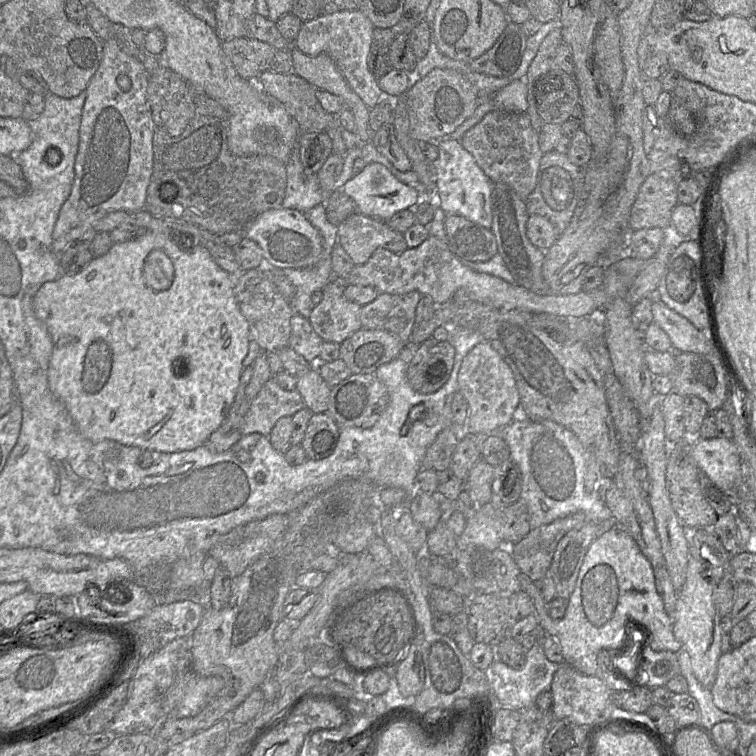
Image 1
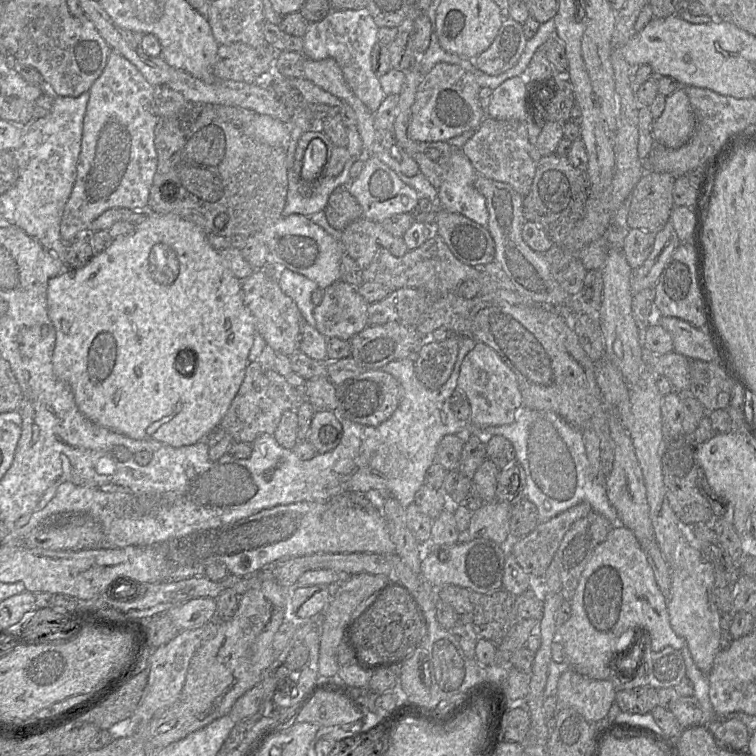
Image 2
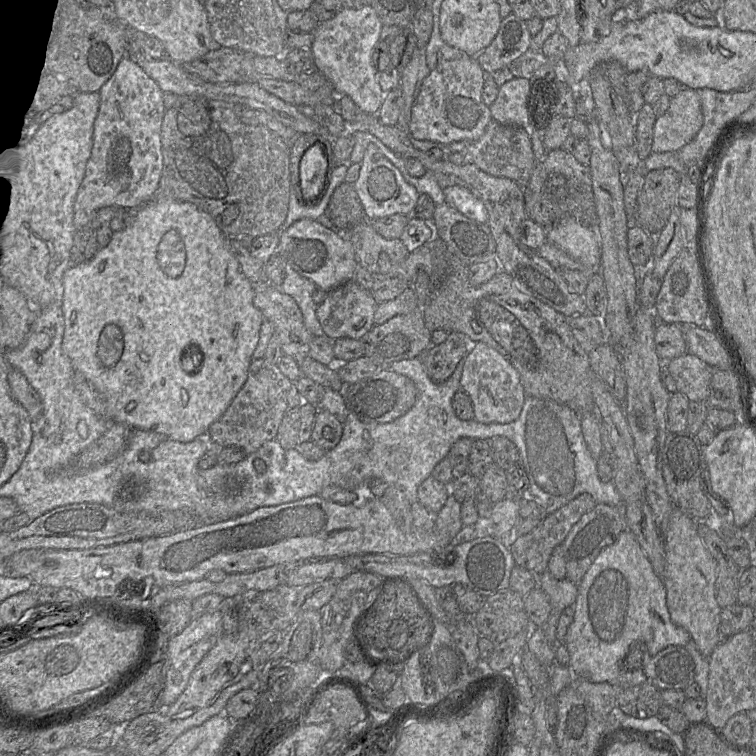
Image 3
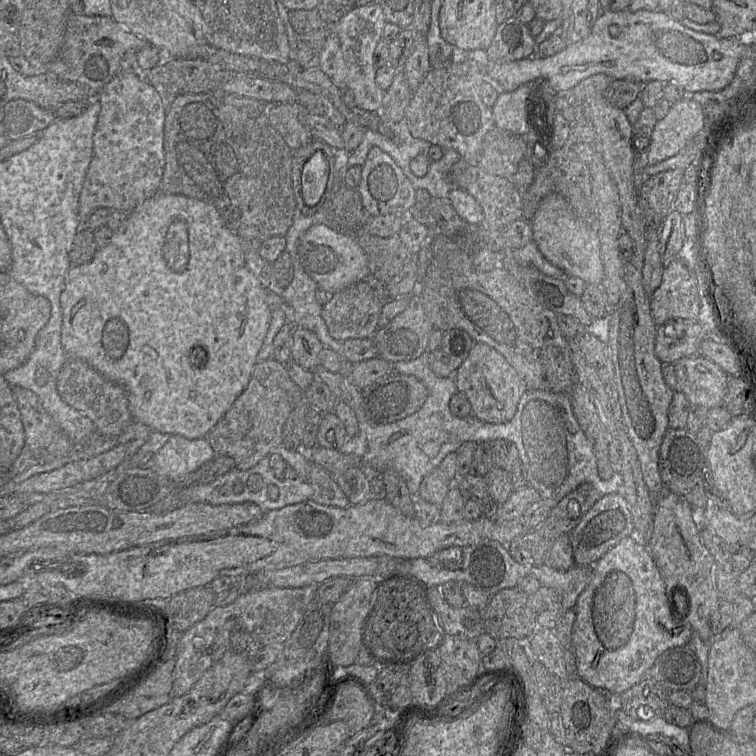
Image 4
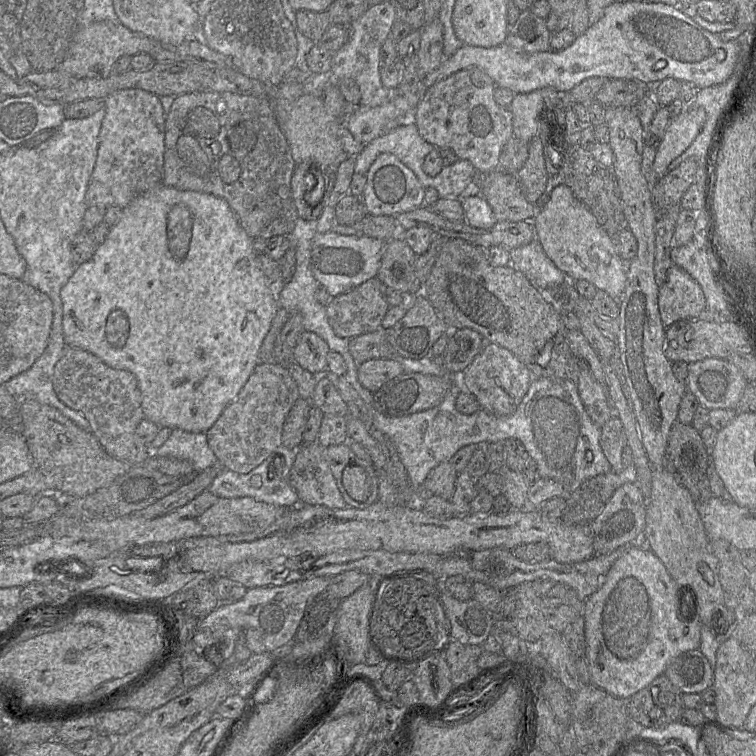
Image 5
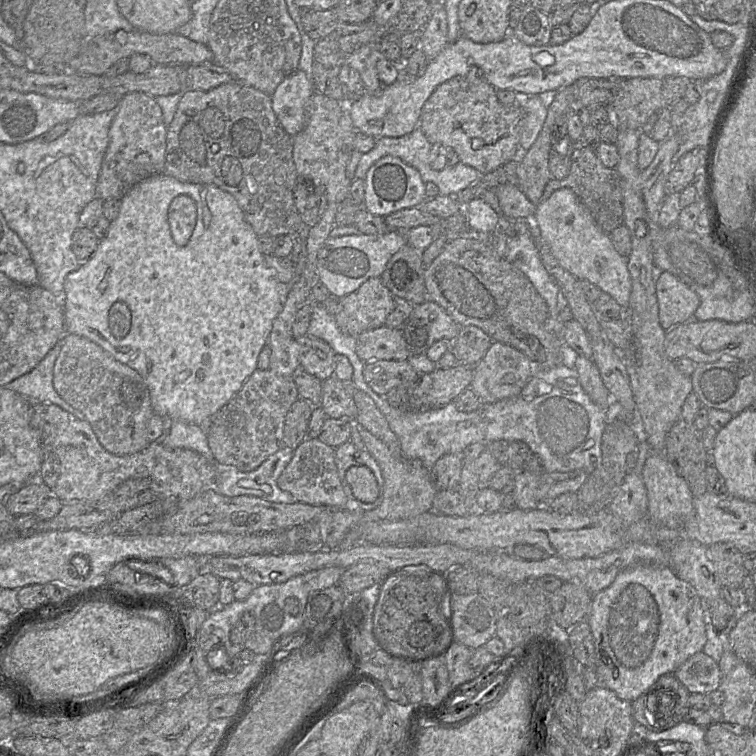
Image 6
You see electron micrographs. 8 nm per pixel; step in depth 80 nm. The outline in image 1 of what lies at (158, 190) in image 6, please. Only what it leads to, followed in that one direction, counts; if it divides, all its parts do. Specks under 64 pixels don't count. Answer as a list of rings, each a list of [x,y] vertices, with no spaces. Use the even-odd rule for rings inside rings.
[[[146,231],[143,235],[135,240],[130,240],[121,243],[113,243],[109,251],[99,257],[94,257],[81,271],[73,275],[61,274],[57,279],[47,281],[43,283],[33,298],[33,309],[36,317],[43,322],[46,326],[52,340],[52,354],[50,358],[48,368],[48,383],[53,394],[64,404],[68,413],[70,414],[78,432],[86,439],[93,442],[99,442],[102,440],[113,440],[125,446],[136,446],[144,450],[149,450],[159,453],[174,453],[187,450],[193,450],[207,442],[210,435],[217,430],[224,419],[226,418],[228,411],[236,397],[237,389],[240,385],[240,377],[243,371],[243,360],[249,351],[250,343],[250,329],[246,318],[242,315],[238,303],[234,295],[234,277],[228,272],[223,270],[212,258],[209,251],[200,244],[195,244],[195,239],[191,234],[183,233],[181,231],[176,232],[175,236],[181,242],[182,249],[175,240],[170,237],[167,232],[153,232]]]

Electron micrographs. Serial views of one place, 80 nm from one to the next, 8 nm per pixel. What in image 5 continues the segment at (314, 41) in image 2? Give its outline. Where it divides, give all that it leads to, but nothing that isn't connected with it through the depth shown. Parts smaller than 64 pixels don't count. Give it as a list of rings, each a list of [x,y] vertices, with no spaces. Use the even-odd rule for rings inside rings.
[[[390,1],[370,6],[364,14],[349,25],[349,39],[333,57],[330,72],[334,79],[352,78],[358,84],[361,92],[358,107],[376,107],[390,99],[392,91],[386,89],[380,80],[380,51],[384,41],[390,35],[395,20],[395,9]]]

